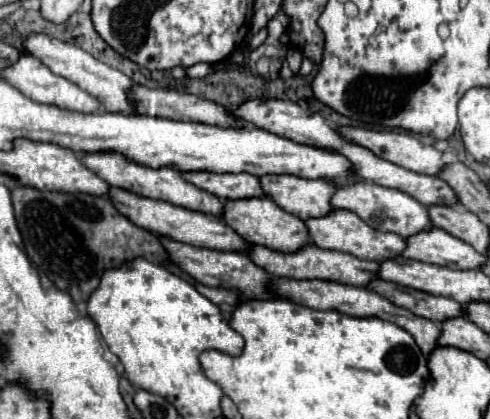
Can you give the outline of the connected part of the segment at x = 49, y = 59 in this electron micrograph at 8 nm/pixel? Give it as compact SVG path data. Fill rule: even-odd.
M32 33L24 39L24 49L28 53L32 53L34 57L40 57L40 61L44 61L44 65L48 65L48 69L52 69L52 73L60 73L60 77L68 77L68 81L72 81L74 85L80 85L80 89L84 89L86 93L96 97L108 111L134 113L134 107L126 99L126 91L132 87L132 79L126 77L124 73L100 63L98 59L94 59L90 53L82 51L80 47L76 47L72 43L64 43L54 37L48 37L44 33Z

